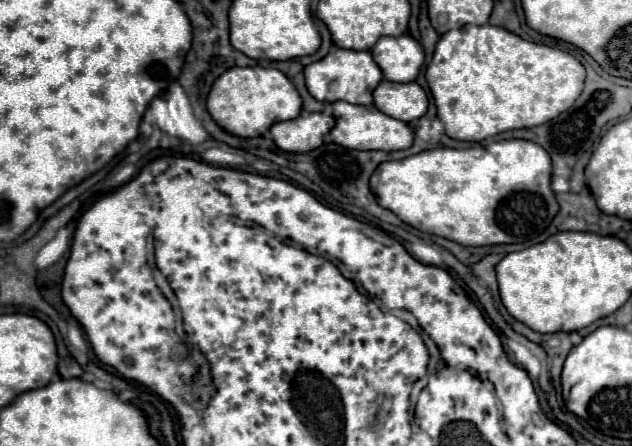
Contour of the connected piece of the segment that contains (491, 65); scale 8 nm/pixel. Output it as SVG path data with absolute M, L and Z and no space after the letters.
M485 23L463 25L461 29L451 29L441 35L425 77L437 105L437 117L445 125L445 133L459 141L483 141L509 129L543 125L561 115L561 111L567 111L583 91L585 69L565 51L525 41L503 27Z

